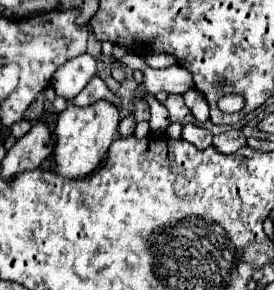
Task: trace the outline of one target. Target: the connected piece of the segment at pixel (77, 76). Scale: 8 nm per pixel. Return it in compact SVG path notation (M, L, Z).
M82 53L70 61L66 61L66 65L62 65L62 69L58 69L56 73L56 85L52 83L56 95L64 97L64 99L72 99L76 97L86 85L88 81L98 73L98 61L90 55L90 53Z

